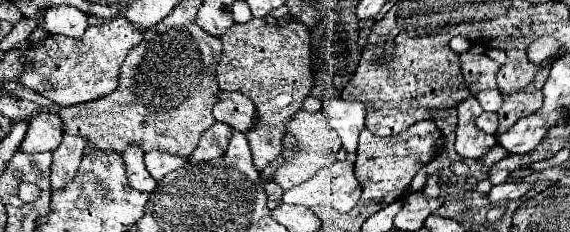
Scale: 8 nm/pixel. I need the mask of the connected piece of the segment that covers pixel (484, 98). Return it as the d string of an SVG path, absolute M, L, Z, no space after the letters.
M485 89L485 91L479 91L479 93L475 93L475 97L477 97L477 101L481 103L483 111L495 113L495 111L499 111L501 105L503 105L503 95L501 95L497 89Z

